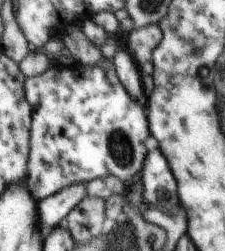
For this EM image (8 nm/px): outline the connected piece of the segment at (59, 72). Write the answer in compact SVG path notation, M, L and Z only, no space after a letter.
M102 57L97 65L53 65L44 73L28 77L25 97L32 108L29 131L29 158L26 187L36 201L62 191L76 183L88 183L96 178L112 175L130 185L143 168L147 151L144 140L150 135L148 119L138 99L134 101L116 75L112 60Z

